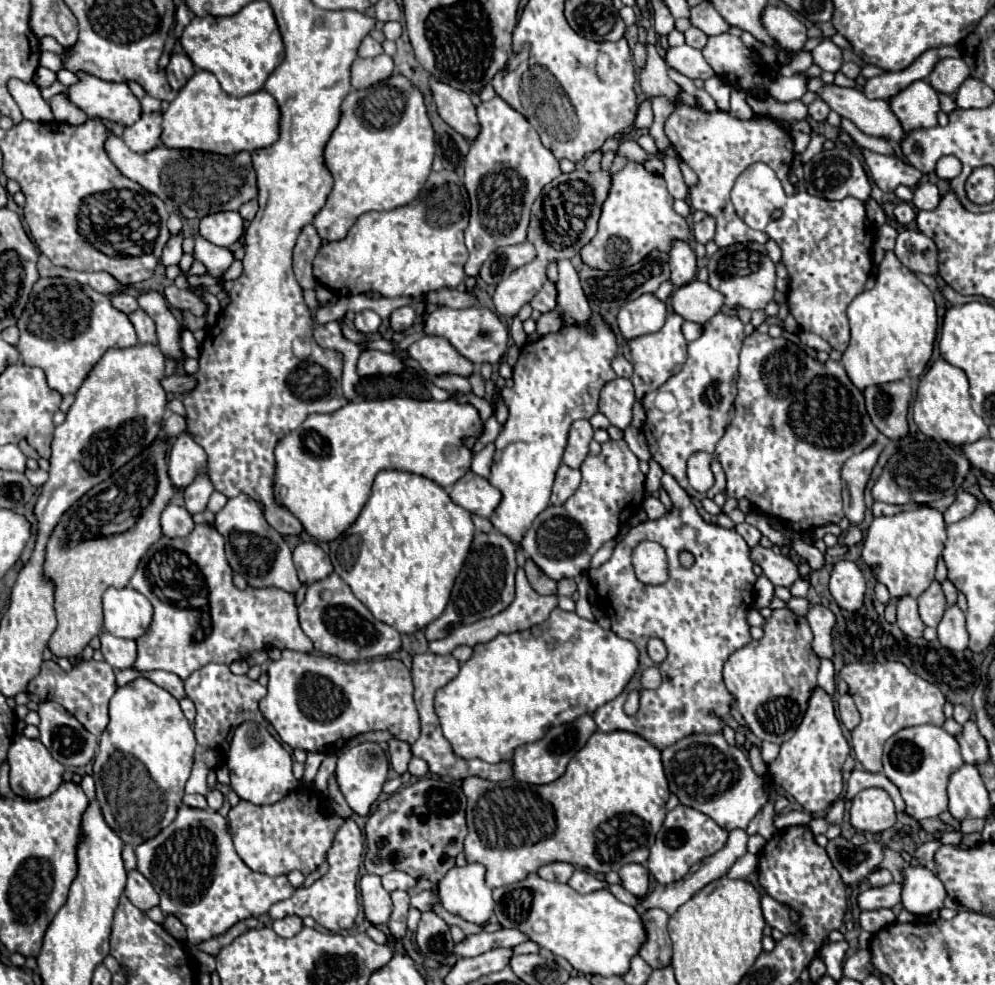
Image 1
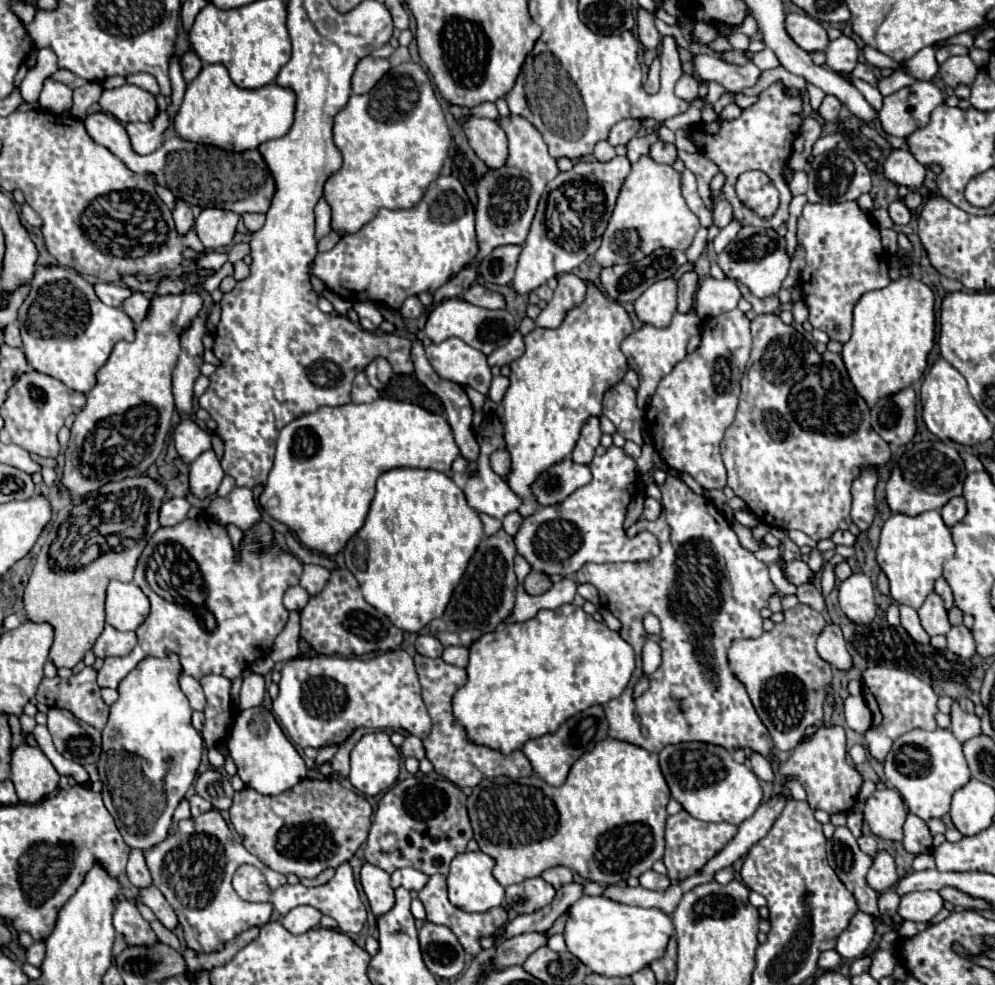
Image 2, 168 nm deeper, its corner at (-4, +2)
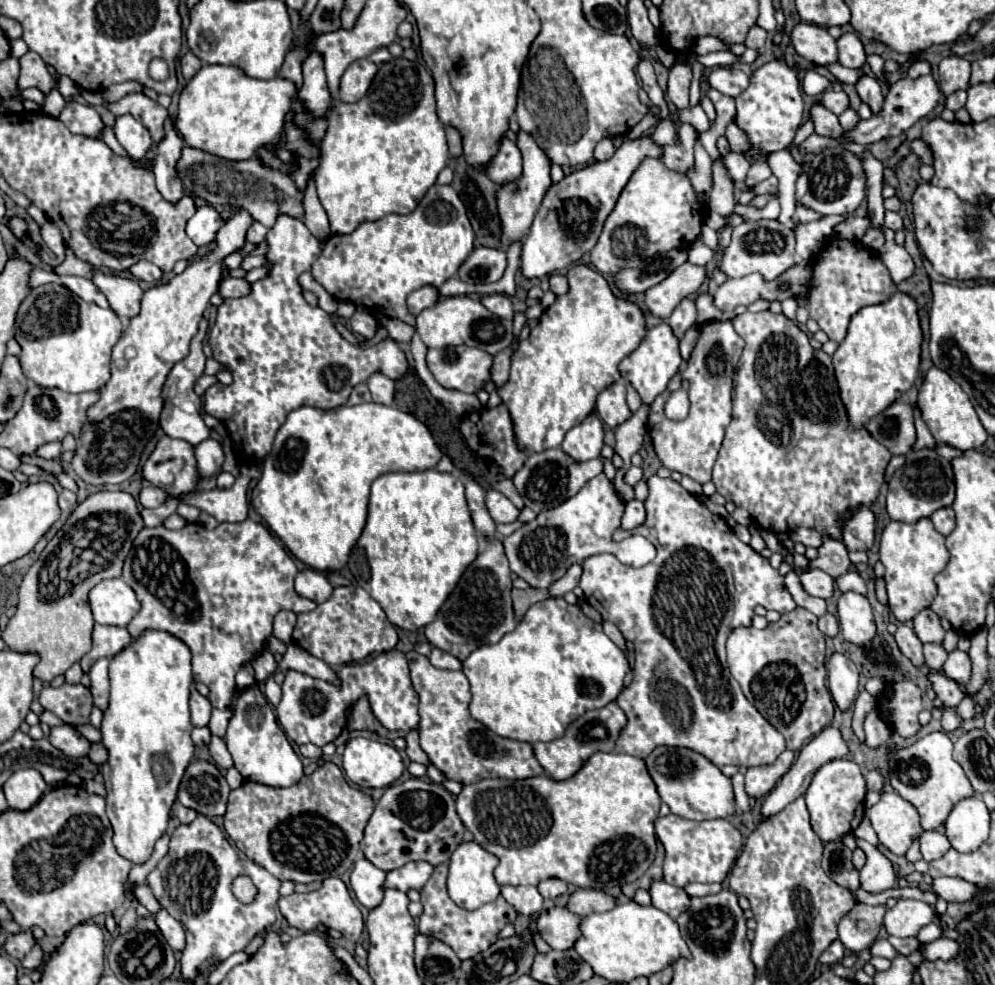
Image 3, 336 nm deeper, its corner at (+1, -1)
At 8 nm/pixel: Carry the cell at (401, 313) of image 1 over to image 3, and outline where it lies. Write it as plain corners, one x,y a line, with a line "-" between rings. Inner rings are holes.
422,287
418,291
412,291
408,295
408,311
416,317
424,309
432,307
438,301
438,289
436,287

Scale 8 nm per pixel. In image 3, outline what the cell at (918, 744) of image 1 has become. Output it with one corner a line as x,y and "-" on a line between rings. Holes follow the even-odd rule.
930,733
912,743
910,747
892,753
888,779
894,791
916,807
924,831
942,825
958,799
974,795
974,789
964,769
952,757
952,741
946,733

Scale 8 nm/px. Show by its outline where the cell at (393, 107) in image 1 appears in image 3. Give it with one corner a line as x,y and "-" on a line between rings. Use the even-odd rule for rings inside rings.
392,59
382,63
368,93
356,103
338,101
328,117
328,131
320,141
320,165
314,183
322,207
330,219
332,235
352,233
366,221
376,221
388,213
408,215
416,209
426,191
436,183
438,173
446,167
450,153
444,125
436,115
434,79
430,71
414,61

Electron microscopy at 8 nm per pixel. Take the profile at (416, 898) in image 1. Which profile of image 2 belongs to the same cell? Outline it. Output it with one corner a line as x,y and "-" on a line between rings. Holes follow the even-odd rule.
435,874
429,878
429,882
425,884
425,888
419,892
419,900
423,902
425,910
427,910
427,920
433,922
433,924
443,924
447,926
461,942
461,946
465,948
467,954
477,954
481,952
481,946
479,946
479,938
485,938
485,936
491,936
499,930
505,928
507,924
507,908
505,906
495,906
487,912
481,912
481,914
469,914
457,906
453,906
447,898
447,884
445,884
445,876
443,874

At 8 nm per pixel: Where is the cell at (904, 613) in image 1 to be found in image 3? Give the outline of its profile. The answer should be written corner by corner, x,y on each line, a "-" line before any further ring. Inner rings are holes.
900,623
898,631
894,633
896,643
900,647
900,651
914,663
914,665
922,665
924,657
922,657
922,641
918,639
918,635
914,633
912,627

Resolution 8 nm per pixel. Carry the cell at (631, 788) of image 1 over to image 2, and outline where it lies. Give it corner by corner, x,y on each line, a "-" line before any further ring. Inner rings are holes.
607,738
573,764
563,786
549,786
535,774
519,780
509,776
485,778
467,798
467,810
479,850
497,862
493,876
501,886
541,876
543,870
553,866
567,866
585,880
611,886
623,884
629,876
639,878
663,858
663,828
667,820
665,806
669,798
669,786
661,774
657,754
629,742

